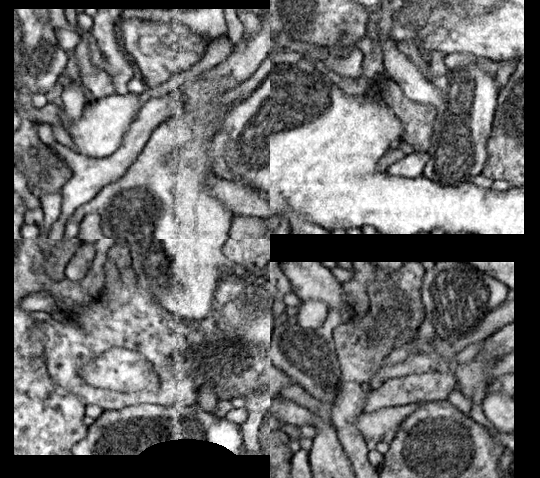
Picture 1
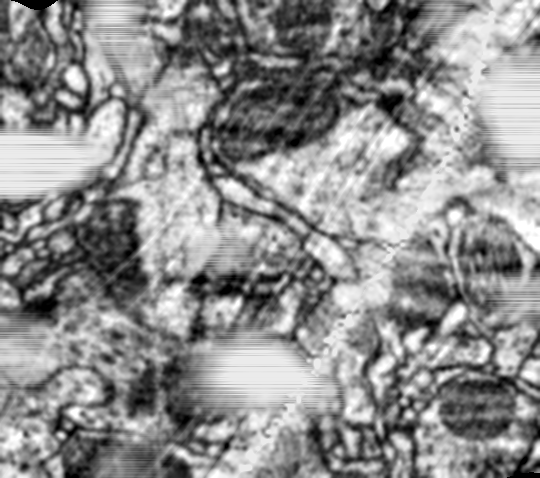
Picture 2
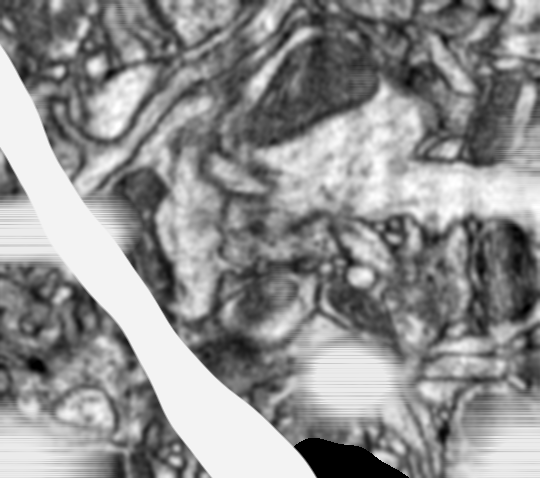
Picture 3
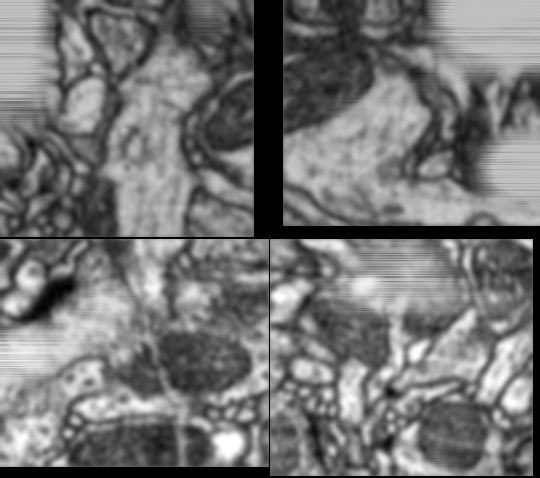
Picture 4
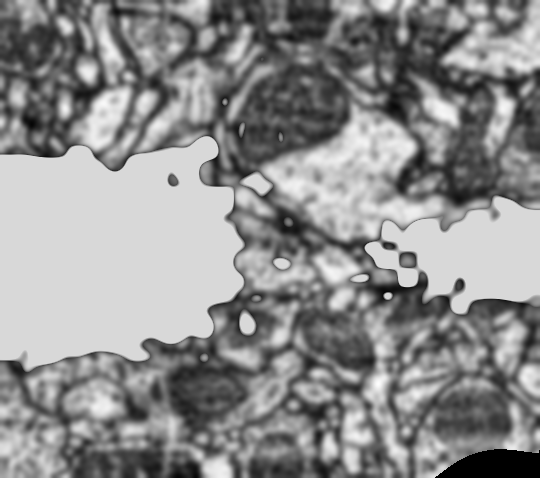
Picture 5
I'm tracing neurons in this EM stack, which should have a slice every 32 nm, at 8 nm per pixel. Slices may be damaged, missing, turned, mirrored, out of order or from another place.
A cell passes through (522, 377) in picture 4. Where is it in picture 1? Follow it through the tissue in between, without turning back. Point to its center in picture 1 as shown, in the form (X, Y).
(501, 411)

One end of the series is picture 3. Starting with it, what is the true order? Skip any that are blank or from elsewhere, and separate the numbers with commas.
3, 1, 5, 2, 4

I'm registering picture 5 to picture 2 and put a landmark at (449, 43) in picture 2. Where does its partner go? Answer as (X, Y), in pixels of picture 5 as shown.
(461, 51)

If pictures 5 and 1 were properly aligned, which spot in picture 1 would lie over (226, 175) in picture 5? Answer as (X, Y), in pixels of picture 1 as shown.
(227, 183)

